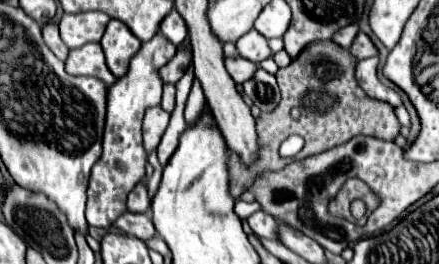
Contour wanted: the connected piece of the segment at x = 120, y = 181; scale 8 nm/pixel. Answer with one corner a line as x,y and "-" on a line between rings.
157,31
155,37
141,45
141,49
133,55
129,71
125,77
117,79
113,87
109,87
107,95
107,121
103,133
103,155
91,169
91,179
87,183
87,223
95,227
111,227
113,221
125,213
127,193
143,179
147,153
141,141
141,123
147,107
161,103
161,79
159,69
175,55
177,47

